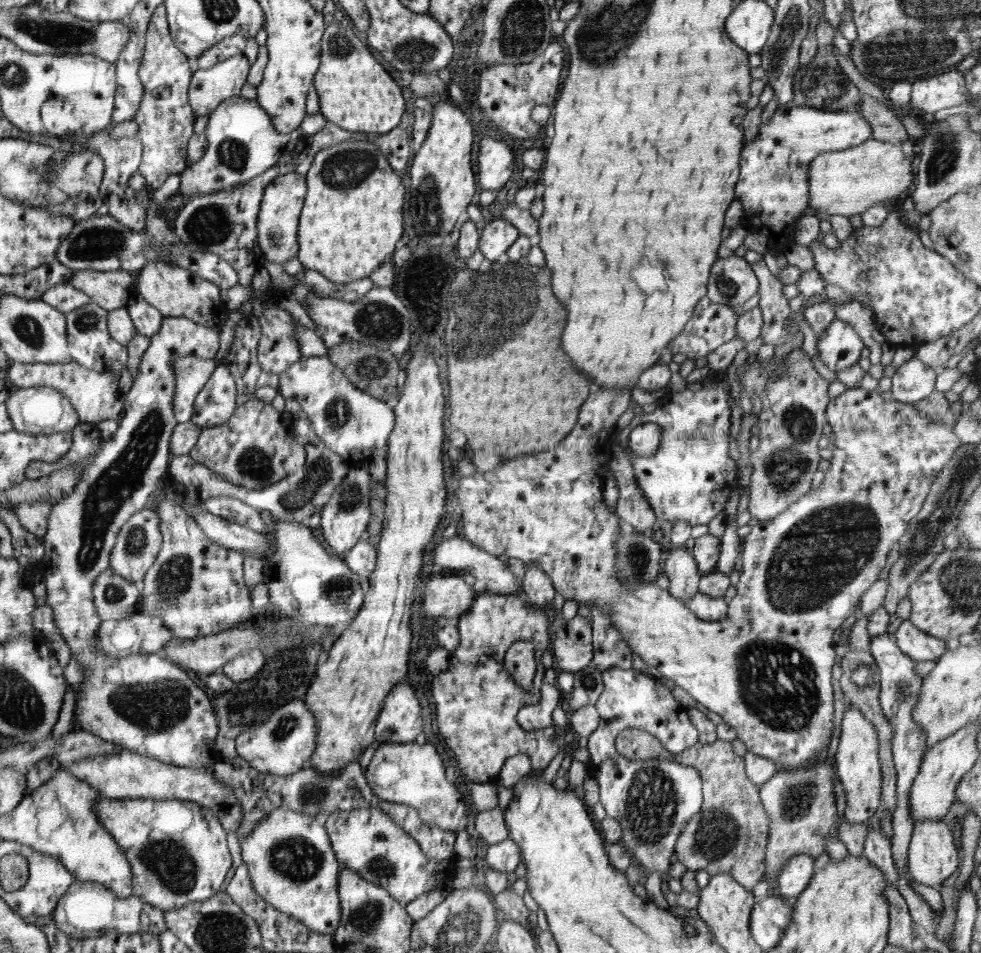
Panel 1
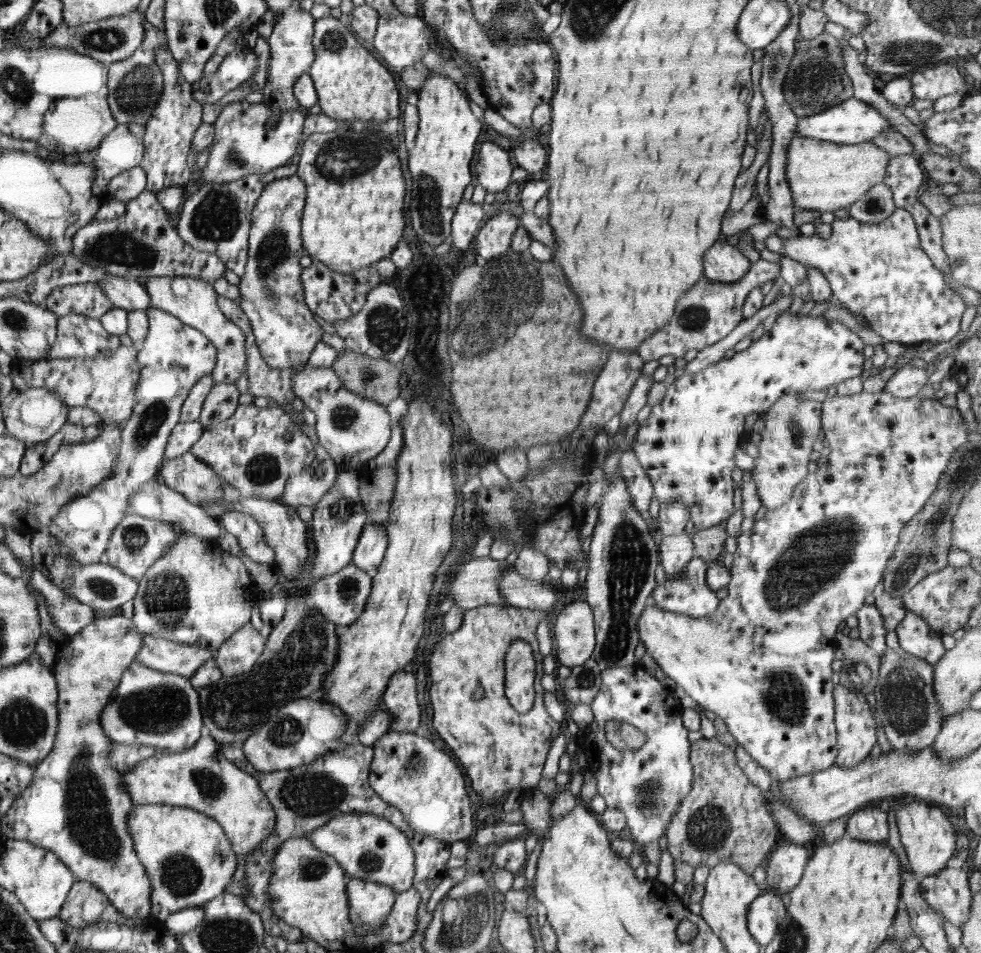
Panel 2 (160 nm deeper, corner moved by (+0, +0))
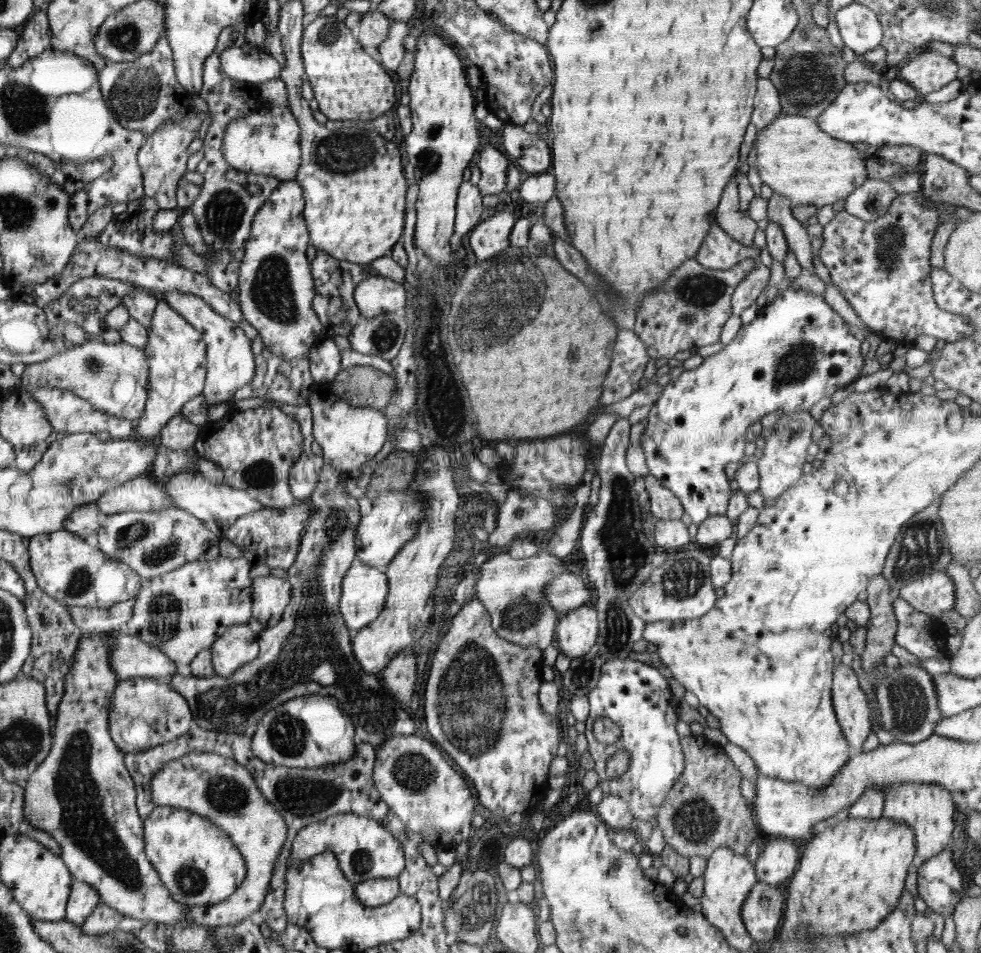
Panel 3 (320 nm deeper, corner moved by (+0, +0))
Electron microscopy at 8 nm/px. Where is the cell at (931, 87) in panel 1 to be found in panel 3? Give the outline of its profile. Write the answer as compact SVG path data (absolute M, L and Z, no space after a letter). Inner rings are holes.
M927 49L908 58L900 68L899 78L924 96L956 80L958 67L954 59Z

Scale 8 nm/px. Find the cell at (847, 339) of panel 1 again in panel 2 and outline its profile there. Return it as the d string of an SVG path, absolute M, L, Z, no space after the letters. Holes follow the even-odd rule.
M799 303L794 306L794 311L792 311L792 308L788 308L781 315L778 315L772 328L764 331L758 340L752 341L752 344L750 344L746 350L736 352L732 358L723 358L720 362L716 362L716 364L714 363L698 371L696 374L683 373L681 376L676 377L671 385L667 385L663 401L653 406L648 418L640 423L636 438L634 439L634 443L632 443L632 450L634 450L640 464L648 473L652 483L653 497L660 503L675 503L681 505L682 509L688 510L692 522L694 522L698 530L716 526L723 522L723 520L726 522L727 517L735 510L733 500L735 489L734 481L732 481L732 471L735 467L735 454L741 444L741 437L745 432L744 418L746 418L748 414L758 414L758 412L766 413L779 398L787 394L805 392L806 390L826 390L834 386L834 384L839 385L841 382L844 382L844 380L848 380L848 378L852 376L860 375L863 372L862 365L865 362L865 357L863 356L865 344L860 339L860 336L836 320L829 320L822 316L810 317L808 313L799 316L796 314L798 305Z

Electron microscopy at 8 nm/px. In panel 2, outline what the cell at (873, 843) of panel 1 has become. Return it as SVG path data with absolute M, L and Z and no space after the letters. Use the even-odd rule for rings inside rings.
M876 806L861 807L849 815L845 835L852 840L886 843L889 836L888 813Z

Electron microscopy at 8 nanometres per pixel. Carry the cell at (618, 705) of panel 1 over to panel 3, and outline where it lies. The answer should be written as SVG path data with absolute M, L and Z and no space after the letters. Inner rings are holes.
M626 657L622 659L605 660L601 666L601 675L596 688L588 693L590 712L586 723L587 749L594 759L594 771L599 774L599 787L604 795L618 795L628 802L632 814L640 820L656 823L656 815L661 804L670 792L675 780L684 772L684 753L682 753L681 737L678 735L677 724L679 722L676 713L678 701L672 696L667 679L655 669L644 662ZM597 718L610 719L620 727L620 739L614 744L606 745L596 741L593 734L593 725ZM620 748L620 752L628 752L628 771L620 777L610 777L606 773L606 764L610 755L614 755Z

